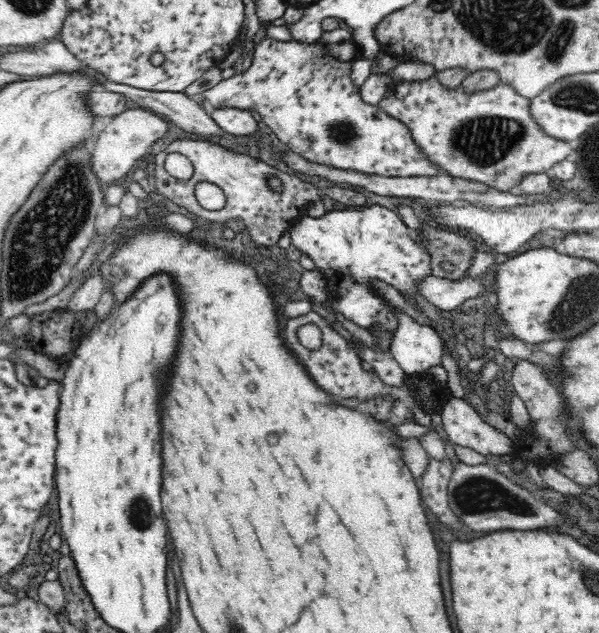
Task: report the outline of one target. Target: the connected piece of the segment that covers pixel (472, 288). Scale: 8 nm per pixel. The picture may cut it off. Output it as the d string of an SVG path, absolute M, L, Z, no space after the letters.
M432 275L424 278L418 286L418 291L426 300L446 311L458 308L474 299L484 289L486 285L480 285L480 282L474 277L467 276L452 280Z

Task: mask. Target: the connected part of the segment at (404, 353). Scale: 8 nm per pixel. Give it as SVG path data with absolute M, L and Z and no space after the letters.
M394 309L398 313L398 330L389 339L389 352L398 366L408 375L418 375L431 366L440 365L438 333L414 322L402 309Z

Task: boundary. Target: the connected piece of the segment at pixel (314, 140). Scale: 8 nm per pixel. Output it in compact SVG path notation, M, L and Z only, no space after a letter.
M262 38L255 48L253 57L250 59L249 64L246 65L244 72L237 75L233 75L228 79L222 79L212 88L202 91L194 99L200 103L200 105L210 110L220 110L220 108L237 108L238 110L244 110L248 112L254 112L254 114L260 114L261 120L272 129L272 132L276 135L282 144L288 146L289 150L299 154L300 156L316 163L326 164L328 166L344 169L354 169L356 171L368 173L369 175L380 176L414 176L414 175L438 175L440 170L435 166L432 166L428 159L419 151L419 148L414 144L414 141L410 138L408 129L395 118L384 114L381 108L377 105L366 104L358 94L358 87L352 84L349 77L349 70L351 64L357 58L357 50L355 44L349 39L346 42L340 44L325 43L319 41L313 45L304 45L301 43L295 43L290 40L284 42L280 40L272 40L271 38Z

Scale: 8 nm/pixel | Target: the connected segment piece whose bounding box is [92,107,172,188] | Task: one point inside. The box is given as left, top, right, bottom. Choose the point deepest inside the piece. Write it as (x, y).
(131, 134)

